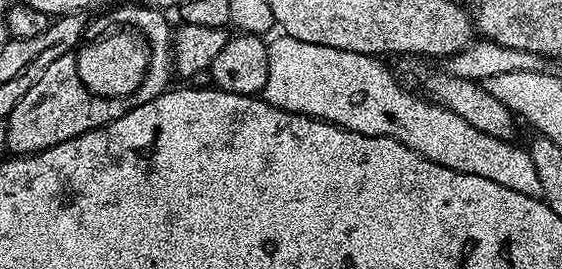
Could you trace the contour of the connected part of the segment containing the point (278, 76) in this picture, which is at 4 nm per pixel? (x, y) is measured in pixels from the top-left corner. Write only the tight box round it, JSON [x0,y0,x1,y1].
[261,35,542,198]

